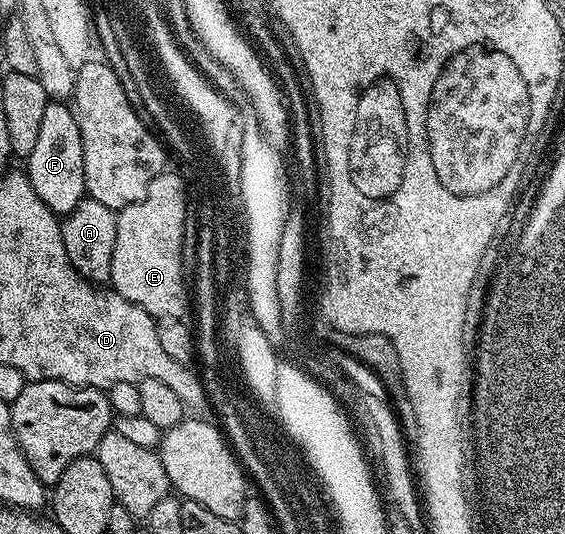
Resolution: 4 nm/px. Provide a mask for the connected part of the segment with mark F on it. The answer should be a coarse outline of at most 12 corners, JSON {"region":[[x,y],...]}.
{"region":[[49,101],[25,174],[62,217],[84,198],[81,129]]}

